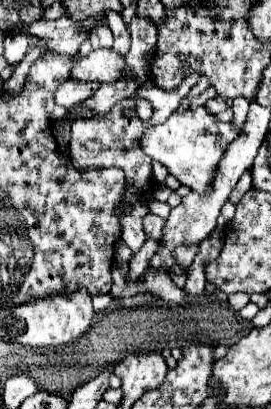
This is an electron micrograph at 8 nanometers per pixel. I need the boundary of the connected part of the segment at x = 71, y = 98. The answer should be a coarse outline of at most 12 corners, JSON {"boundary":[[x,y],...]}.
{"boundary":[[68,79],[56,103],[68,107],[90,97],[98,81]]}

